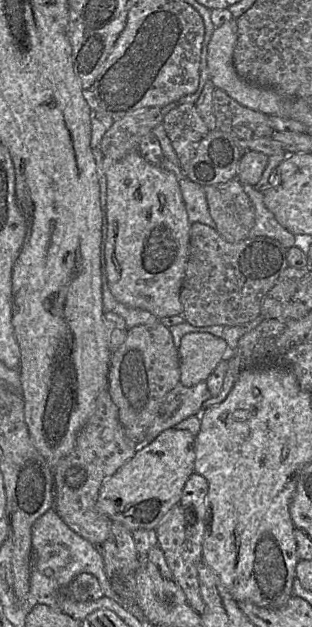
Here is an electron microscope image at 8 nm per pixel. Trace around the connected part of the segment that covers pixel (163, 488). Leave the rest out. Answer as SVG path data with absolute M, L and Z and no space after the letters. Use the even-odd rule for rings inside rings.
M170 428L163 431L146 446L139 446L135 455L129 459L114 475L105 479L101 485L97 510L112 522L118 522L130 532L135 530L156 530L164 516L177 504L180 504L183 488L195 472L196 436L188 430Z

